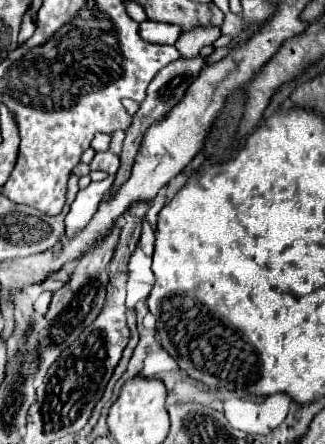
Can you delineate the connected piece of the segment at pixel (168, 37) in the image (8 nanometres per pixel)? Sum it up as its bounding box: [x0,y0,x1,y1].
[140,20,180,44]

